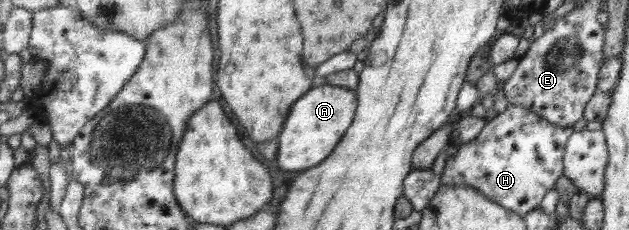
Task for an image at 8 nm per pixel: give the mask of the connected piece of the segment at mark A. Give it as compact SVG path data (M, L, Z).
M321 82L319 87L307 91L299 103L291 108L291 117L286 119L287 127L283 127L283 135L279 135L279 167L285 171L299 171L319 165L331 150L343 138L349 125L352 124L358 99L351 88Z

